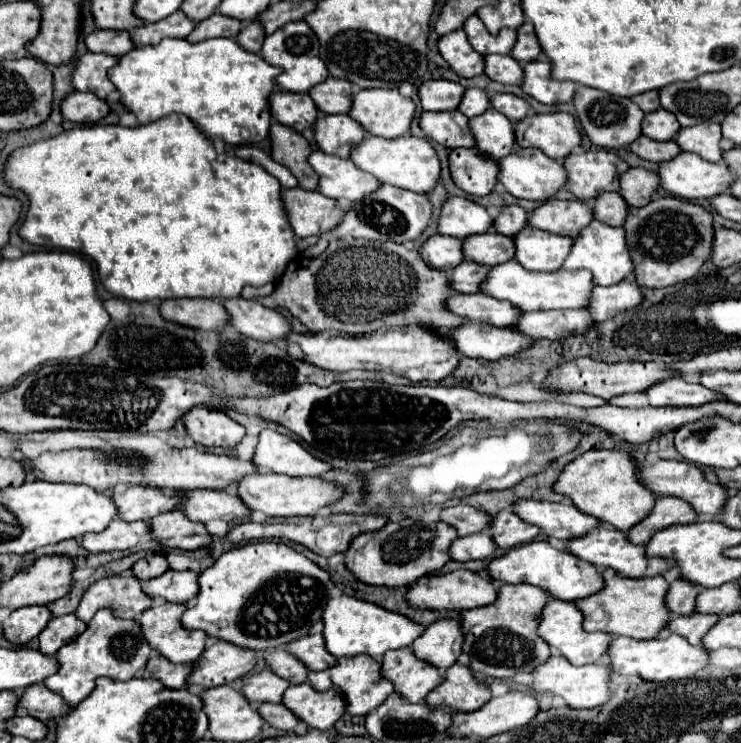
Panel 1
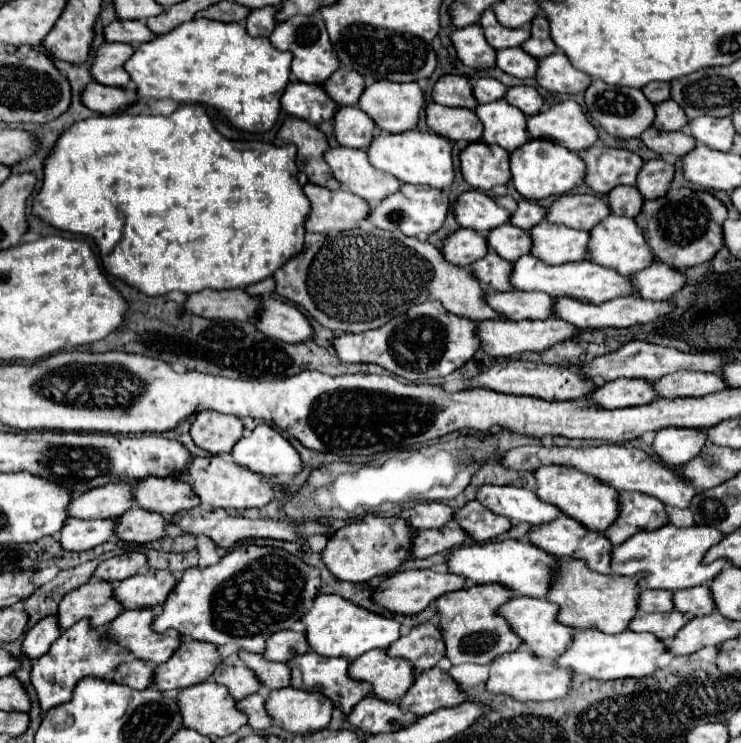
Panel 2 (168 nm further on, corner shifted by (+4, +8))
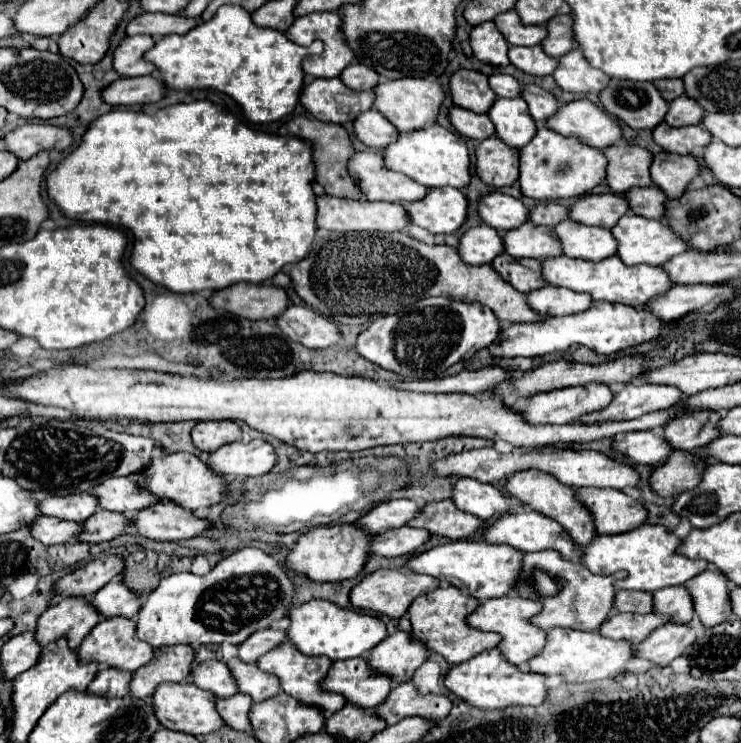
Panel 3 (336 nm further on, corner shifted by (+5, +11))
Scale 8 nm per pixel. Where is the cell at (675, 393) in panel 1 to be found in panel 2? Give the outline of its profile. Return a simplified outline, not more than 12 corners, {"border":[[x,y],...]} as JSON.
{"border":[[616,379],[588,399],[620,409],[658,399],[648,379]]}

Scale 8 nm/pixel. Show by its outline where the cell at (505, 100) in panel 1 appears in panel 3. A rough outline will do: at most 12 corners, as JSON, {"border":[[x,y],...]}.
{"border":[[535,84],[521,98],[539,124],[559,110],[557,98]]}

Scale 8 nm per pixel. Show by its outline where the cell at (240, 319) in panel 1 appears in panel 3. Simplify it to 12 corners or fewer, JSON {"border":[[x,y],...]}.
{"border":[[289,306],[279,328],[307,348],[331,348],[341,330],[307,306]]}

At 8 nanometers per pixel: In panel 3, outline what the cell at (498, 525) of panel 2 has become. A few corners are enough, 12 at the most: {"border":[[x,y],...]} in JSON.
{"border":[[451,500],[427,502],[407,526],[461,540],[481,520]]}

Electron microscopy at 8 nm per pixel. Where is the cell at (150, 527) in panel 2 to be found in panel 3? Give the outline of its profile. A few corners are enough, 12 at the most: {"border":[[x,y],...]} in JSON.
{"border":[[97,510],[77,542],[107,542],[123,534],[127,518]]}

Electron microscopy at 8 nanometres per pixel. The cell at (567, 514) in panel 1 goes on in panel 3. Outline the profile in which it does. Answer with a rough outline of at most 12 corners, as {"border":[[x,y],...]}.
{"border":[[459,478],[451,500],[481,520],[523,508],[495,486]]}

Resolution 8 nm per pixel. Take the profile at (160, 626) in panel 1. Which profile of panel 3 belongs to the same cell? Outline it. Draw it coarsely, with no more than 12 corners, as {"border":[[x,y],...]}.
{"border":[[129,618],[99,620],[77,650],[81,662],[135,672],[153,648]]}

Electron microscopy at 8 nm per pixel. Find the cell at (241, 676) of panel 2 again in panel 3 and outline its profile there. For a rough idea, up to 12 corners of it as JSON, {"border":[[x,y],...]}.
{"border":[[205,660],[191,670],[197,688],[229,698],[235,680],[219,660]]}

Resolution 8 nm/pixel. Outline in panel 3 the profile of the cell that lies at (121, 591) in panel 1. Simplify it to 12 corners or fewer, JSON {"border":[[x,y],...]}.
{"border":[[61,598],[39,616],[35,640],[77,650],[99,618],[85,598]]}

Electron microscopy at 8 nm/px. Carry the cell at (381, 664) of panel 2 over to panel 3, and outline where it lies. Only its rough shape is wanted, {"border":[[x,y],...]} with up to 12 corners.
{"border":[[365,658],[339,660],[321,682],[345,702],[375,710],[391,680]]}

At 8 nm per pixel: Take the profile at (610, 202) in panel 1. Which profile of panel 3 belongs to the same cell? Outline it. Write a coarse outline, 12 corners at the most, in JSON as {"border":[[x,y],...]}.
{"border":[[633,188],[629,206],[645,218],[665,218],[667,194]]}

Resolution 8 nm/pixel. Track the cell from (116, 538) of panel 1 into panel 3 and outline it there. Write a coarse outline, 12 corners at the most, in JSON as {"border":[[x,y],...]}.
{"border":[[39,516],[31,536],[45,546],[65,544],[81,524]]}

